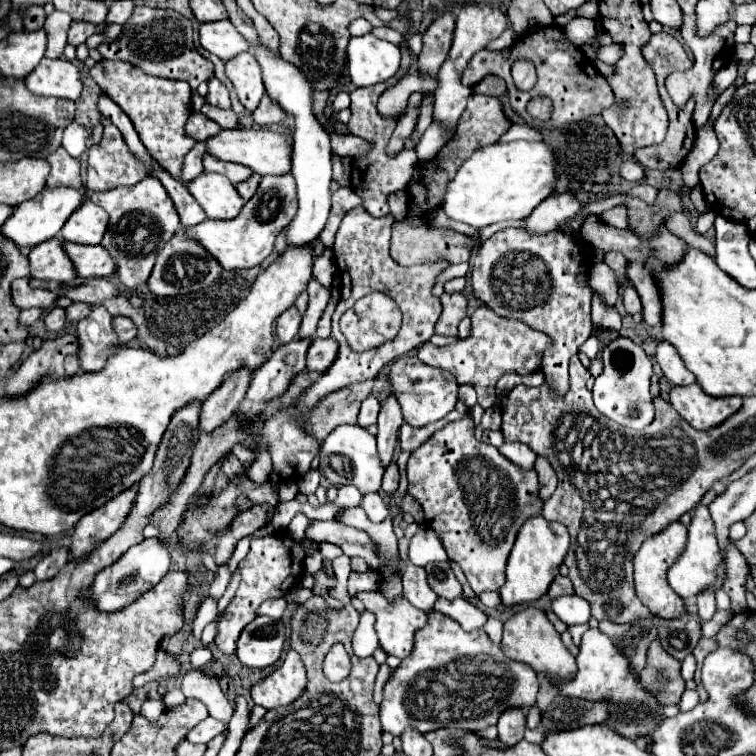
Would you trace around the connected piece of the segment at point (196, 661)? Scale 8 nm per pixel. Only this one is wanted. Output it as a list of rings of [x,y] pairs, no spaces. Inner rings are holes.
[[[197,648],[197,650],[193,650],[193,652],[191,652],[193,670],[201,670],[211,658],[213,658],[213,654],[211,654],[209,648]]]

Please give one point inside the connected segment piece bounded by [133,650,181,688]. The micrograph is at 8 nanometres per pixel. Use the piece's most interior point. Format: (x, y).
(167, 666)

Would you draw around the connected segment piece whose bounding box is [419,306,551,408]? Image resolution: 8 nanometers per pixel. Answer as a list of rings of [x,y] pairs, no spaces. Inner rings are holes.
[[[481,306],[473,312],[471,332],[465,340],[457,340],[443,348],[425,342],[419,348],[419,358],[429,366],[439,366],[443,370],[449,370],[451,374],[455,374],[459,384],[473,384],[473,388],[477,390],[479,406],[491,408],[497,380],[509,372],[525,376],[539,370],[543,360],[543,350],[549,346],[551,346],[551,338],[547,334],[539,330],[531,330],[527,324],[519,320],[499,318],[491,308]]]

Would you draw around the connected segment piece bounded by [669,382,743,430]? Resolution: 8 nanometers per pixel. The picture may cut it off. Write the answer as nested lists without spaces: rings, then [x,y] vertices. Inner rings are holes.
[[[673,386],[669,392],[669,402],[673,408],[697,430],[709,430],[719,422],[727,420],[733,412],[739,410],[743,398],[739,396],[723,396],[715,398],[701,390],[701,386]]]

